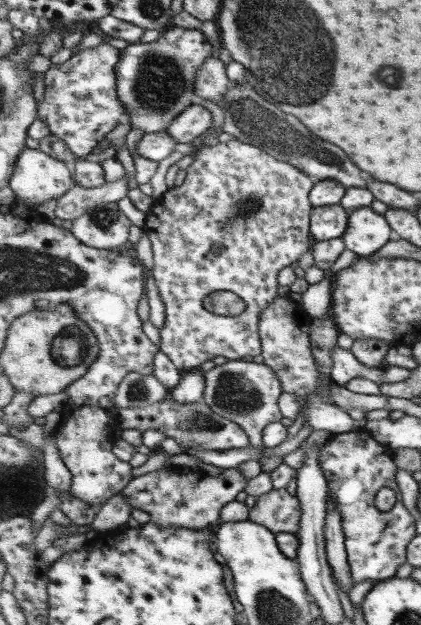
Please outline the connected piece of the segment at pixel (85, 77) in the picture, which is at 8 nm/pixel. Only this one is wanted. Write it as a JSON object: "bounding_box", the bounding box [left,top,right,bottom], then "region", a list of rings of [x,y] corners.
{"bounding_box":[38,43,126,157],"region":[[[100,43],[72,55],[62,64],[53,64],[46,72],[44,99],[38,106],[38,116],[77,157],[96,152],[99,142],[126,118],[118,95],[116,72],[121,59],[121,49]]]}

